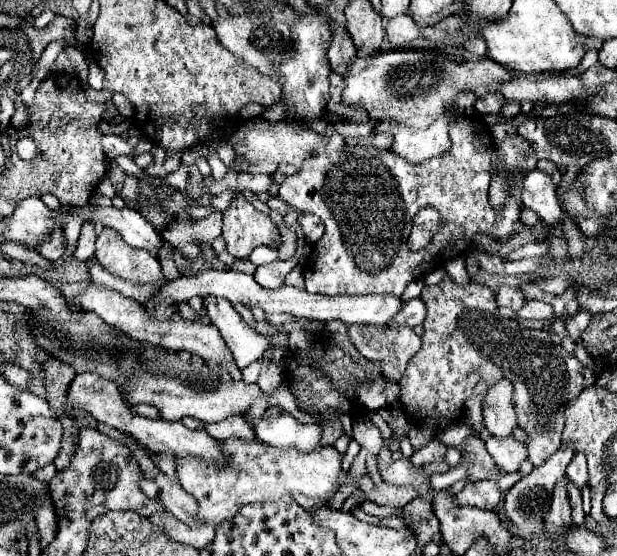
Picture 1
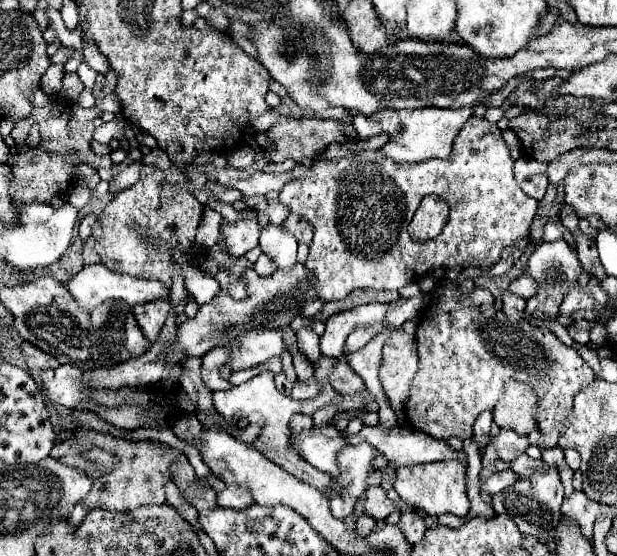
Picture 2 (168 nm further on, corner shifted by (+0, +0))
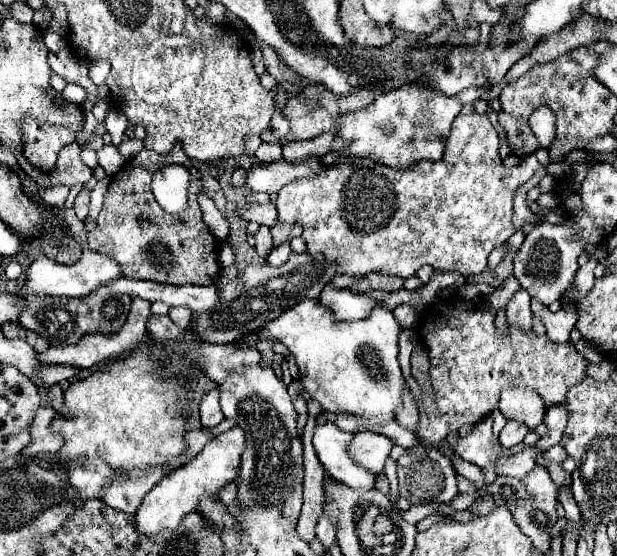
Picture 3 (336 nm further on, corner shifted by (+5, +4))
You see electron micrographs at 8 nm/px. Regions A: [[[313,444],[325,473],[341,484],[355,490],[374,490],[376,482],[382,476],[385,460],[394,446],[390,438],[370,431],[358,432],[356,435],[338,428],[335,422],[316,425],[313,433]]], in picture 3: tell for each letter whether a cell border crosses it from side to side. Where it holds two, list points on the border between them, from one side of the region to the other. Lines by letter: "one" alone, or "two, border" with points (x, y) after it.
A: two, border (354, 435), (347, 447), (348, 455), (359, 465), (380, 475)

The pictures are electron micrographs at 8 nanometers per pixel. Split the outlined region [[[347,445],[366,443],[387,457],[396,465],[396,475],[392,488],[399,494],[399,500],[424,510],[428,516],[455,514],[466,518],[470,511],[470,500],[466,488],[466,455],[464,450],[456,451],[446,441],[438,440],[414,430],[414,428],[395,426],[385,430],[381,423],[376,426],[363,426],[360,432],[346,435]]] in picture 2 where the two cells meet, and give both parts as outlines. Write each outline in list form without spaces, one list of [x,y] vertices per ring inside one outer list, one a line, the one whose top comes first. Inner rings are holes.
[[[381,423],[373,427],[363,426],[357,434],[346,435],[346,442],[347,445],[357,445],[359,443],[369,444],[385,455],[396,466],[412,466],[452,459],[465,462],[466,459],[464,450],[456,451],[444,440],[432,438],[429,434],[419,432],[419,430],[414,430],[414,428],[398,428],[395,426],[391,430],[385,430],[381,426]]]
[[[456,459],[416,464],[412,466],[396,466],[396,475],[392,488],[399,494],[399,500],[424,510],[428,516],[438,517],[442,514],[455,514],[466,518],[470,511],[470,500],[466,488],[465,462]]]

